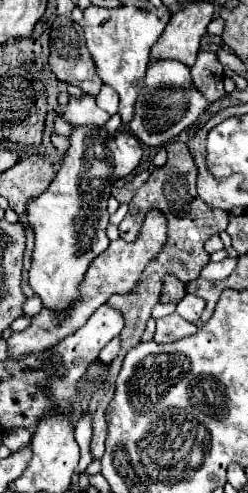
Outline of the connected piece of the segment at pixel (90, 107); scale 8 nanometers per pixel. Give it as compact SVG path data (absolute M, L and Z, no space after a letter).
M83 95L83 97L71 97L69 105L63 113L65 121L71 125L103 125L107 123L109 115L97 107L93 95Z

